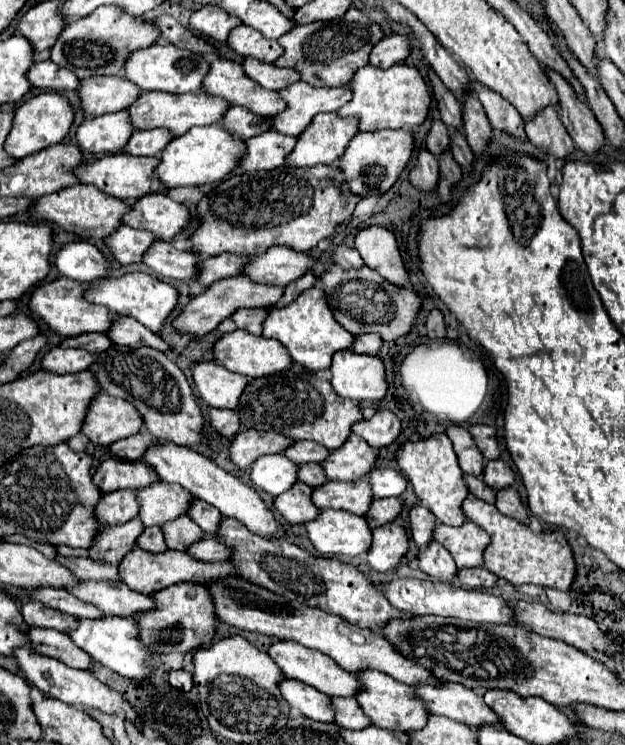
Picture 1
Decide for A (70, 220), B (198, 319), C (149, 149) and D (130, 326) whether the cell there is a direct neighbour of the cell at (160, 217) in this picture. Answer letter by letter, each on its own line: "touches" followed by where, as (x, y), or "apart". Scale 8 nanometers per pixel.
A: touches (125, 214)
B: apart
C: apart
D: apart

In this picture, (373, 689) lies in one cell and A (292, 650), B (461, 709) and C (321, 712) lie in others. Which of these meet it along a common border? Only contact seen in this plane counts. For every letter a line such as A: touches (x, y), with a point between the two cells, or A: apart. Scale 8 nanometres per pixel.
A: touches (360, 682)
B: touches (422, 700)
C: apart

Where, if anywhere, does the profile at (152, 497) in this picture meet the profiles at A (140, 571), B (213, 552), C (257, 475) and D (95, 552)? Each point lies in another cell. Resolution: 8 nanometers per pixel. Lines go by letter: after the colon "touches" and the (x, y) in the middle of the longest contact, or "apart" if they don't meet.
A: apart
B: apart
C: apart
D: touches (142, 521)

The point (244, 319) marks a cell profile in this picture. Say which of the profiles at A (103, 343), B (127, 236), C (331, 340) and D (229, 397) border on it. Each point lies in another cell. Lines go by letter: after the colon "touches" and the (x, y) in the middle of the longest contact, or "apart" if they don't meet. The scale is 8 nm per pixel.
A: apart
B: apart
C: touches (264, 321)
D: apart

